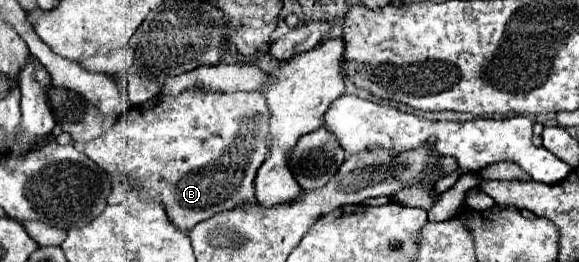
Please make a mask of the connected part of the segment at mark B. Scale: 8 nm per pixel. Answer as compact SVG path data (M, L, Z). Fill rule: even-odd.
M182 93L178 97L156 95L142 105L134 105L118 119L110 131L84 145L84 153L104 171L120 171L126 179L142 185L144 197L160 197L170 221L184 231L202 223L216 213L230 211L244 203L256 203L254 177L266 161L268 147L266 99L262 93Z

